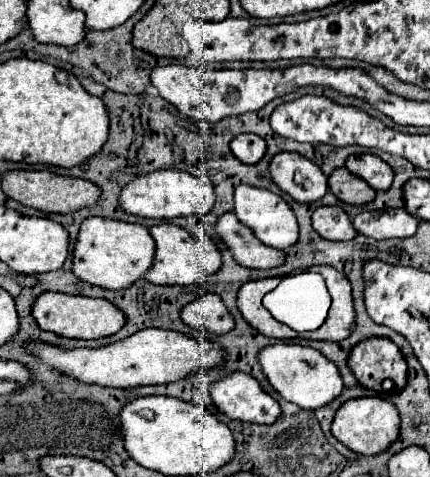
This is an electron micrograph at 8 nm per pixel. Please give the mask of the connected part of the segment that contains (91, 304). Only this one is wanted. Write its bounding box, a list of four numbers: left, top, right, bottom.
[32,291,126,339]

